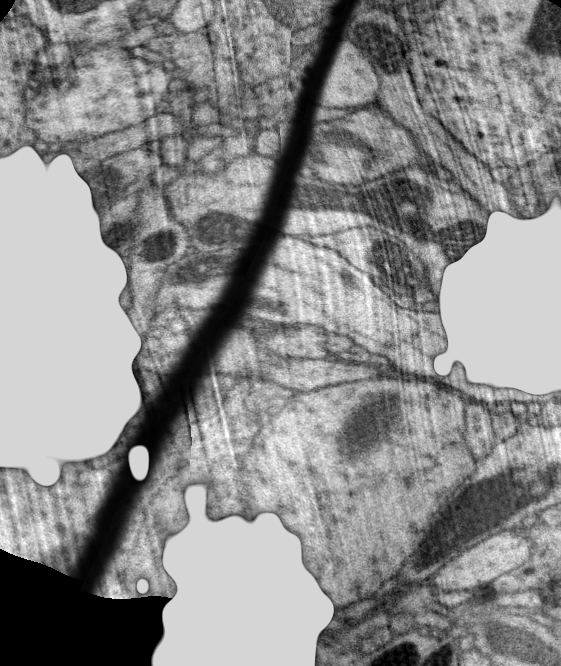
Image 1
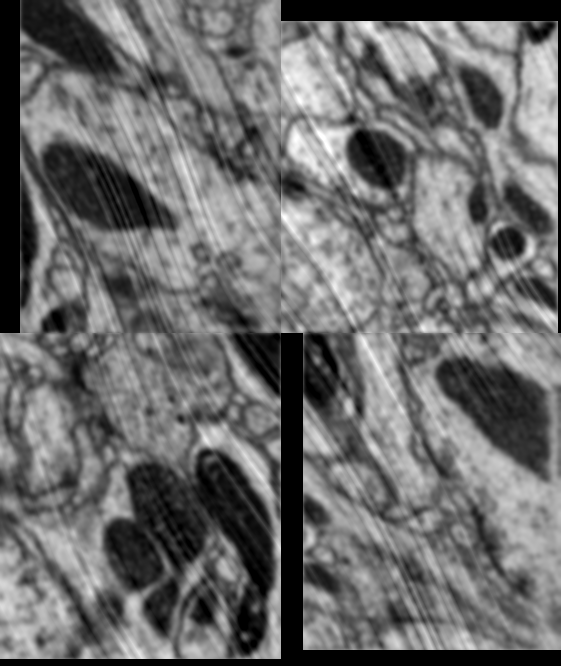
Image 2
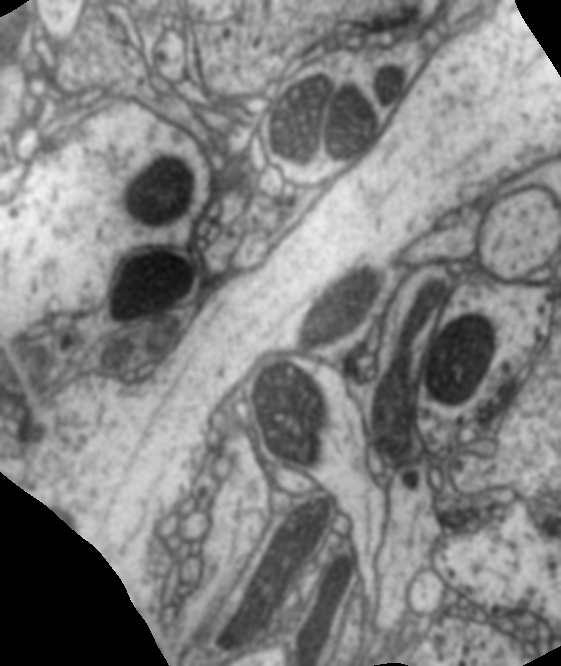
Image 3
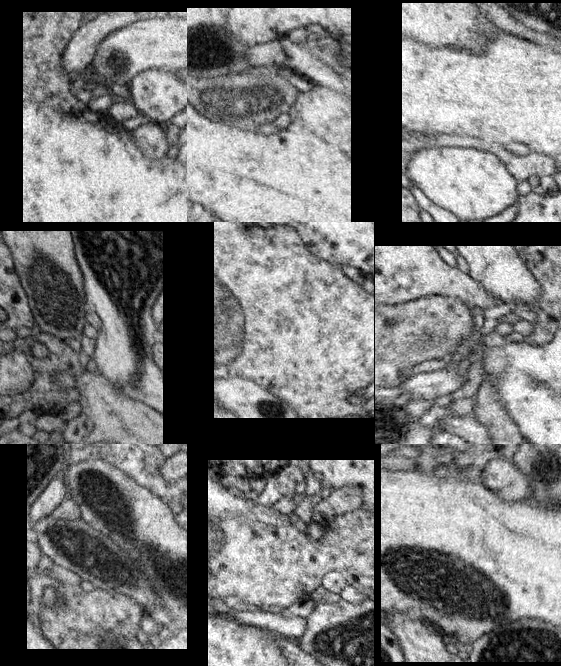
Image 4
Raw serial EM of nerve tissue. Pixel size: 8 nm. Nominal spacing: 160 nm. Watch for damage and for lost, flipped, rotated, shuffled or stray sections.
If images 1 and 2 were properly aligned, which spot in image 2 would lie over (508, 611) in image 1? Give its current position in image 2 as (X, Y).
(169, 6)

